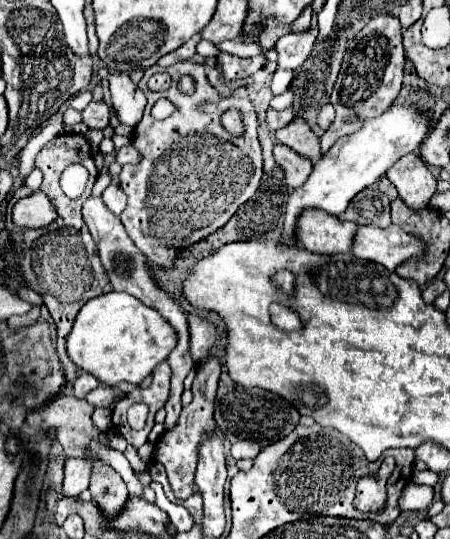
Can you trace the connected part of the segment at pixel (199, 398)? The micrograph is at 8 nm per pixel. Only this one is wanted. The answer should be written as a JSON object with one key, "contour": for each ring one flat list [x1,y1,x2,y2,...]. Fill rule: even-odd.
{"contour":[[210,357,204,365,200,365,196,369,196,377,194,377,194,385,192,385,192,395,194,395,192,403,182,407,182,413,180,413,176,425,162,433,162,437,158,439,158,443,154,445,154,451,152,451,152,459,166,467,172,491,178,499,188,499,196,491,194,471,198,465,198,449,202,445,202,439,208,437,216,429,212,415,214,415,214,395,216,395,216,387,218,387,220,367,222,365,220,365,218,357]]}

